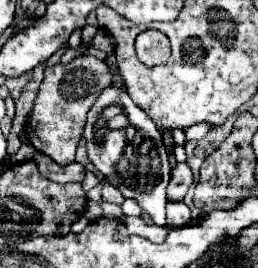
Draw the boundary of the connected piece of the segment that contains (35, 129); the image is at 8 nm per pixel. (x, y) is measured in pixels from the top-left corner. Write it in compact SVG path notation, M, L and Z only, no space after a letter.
M78 55L70 63L56 63L52 67L46 67L44 81L26 121L26 139L34 145L36 151L48 155L60 165L74 163L76 147L84 131L86 113L90 105L94 105L98 93L110 83L112 75L108 65L92 55Z

